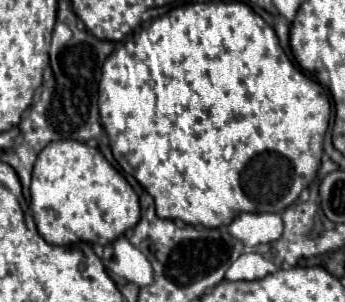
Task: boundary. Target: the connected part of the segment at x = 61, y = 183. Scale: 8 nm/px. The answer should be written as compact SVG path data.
M55 140L49 142L37 156L33 168L33 182L31 182L31 210L39 234L49 244L67 246L83 240L83 242L99 242L101 246L107 246L137 224L139 198L131 188L131 184L125 180L125 176L117 172L97 148L91 148L85 142L77 142L77 140Z

